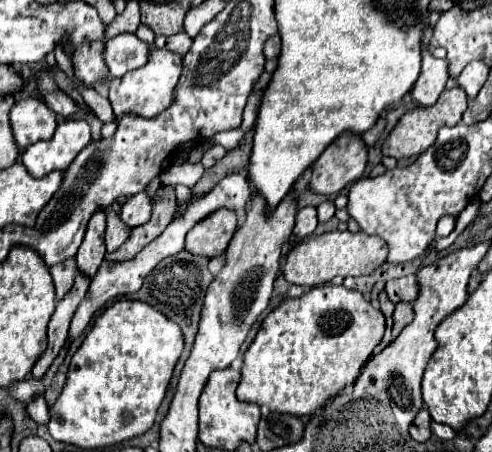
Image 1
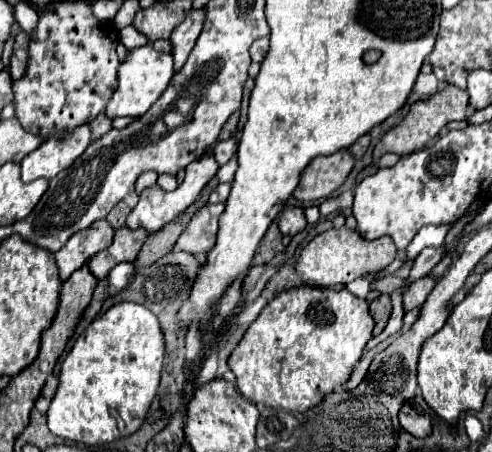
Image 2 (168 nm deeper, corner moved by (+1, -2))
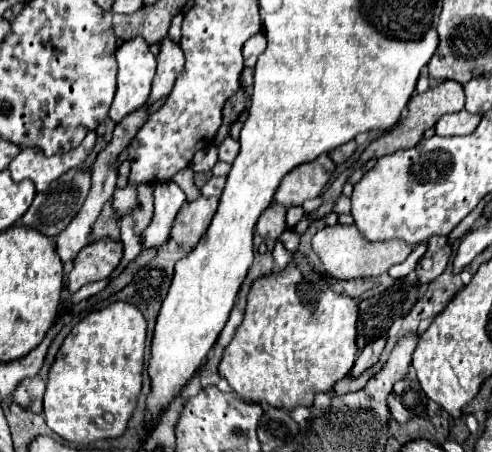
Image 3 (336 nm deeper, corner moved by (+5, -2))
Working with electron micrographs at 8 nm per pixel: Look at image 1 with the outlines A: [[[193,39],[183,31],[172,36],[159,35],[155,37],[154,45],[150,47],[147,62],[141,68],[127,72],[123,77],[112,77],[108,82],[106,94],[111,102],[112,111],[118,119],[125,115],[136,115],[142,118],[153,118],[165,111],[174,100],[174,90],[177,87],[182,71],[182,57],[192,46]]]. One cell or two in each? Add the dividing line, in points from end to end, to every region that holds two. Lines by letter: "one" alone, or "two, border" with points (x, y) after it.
A: two, border (154, 45), (175, 51), (182, 56)

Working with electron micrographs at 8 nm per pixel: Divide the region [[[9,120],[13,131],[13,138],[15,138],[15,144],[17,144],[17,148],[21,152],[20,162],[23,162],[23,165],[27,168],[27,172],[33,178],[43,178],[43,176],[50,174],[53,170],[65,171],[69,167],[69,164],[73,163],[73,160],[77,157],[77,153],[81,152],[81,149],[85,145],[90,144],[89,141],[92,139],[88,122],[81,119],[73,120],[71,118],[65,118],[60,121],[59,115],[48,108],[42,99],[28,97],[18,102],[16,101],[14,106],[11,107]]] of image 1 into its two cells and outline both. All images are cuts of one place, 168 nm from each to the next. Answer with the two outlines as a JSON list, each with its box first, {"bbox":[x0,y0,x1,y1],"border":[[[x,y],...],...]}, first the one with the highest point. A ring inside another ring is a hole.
[{"bbox":[9,97,60,153],"border":[[[32,97],[16,101],[11,107],[9,120],[21,153],[37,142],[49,141],[60,122],[59,115],[48,108],[45,101]]]},{"bbox":[20,120,91,178],"border":[[[61,120],[49,141],[37,142],[20,154],[27,172],[33,178],[43,178],[53,170],[65,171],[85,145],[90,144],[91,129],[85,120]]]}]

